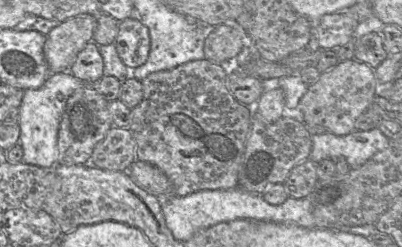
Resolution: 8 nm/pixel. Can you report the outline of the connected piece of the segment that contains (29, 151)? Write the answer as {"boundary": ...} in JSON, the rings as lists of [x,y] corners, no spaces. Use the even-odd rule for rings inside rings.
{"boundary":[[[66,71],[49,74],[41,87],[24,91],[23,99],[18,109],[19,143],[23,148],[22,161],[24,163],[44,168],[54,167],[58,164],[58,130],[66,101],[85,84],[70,71]]]}

